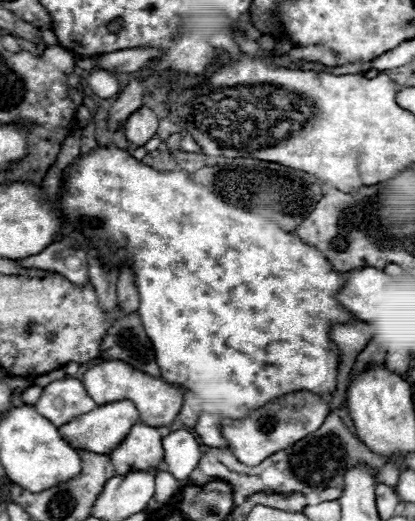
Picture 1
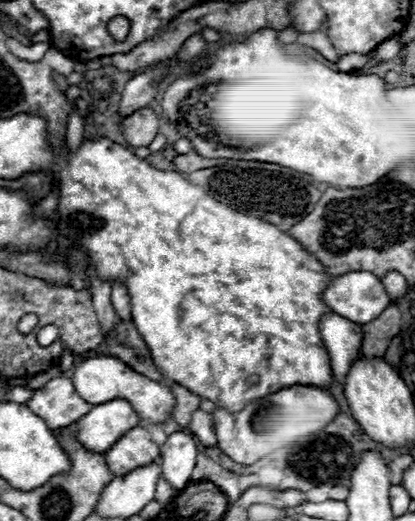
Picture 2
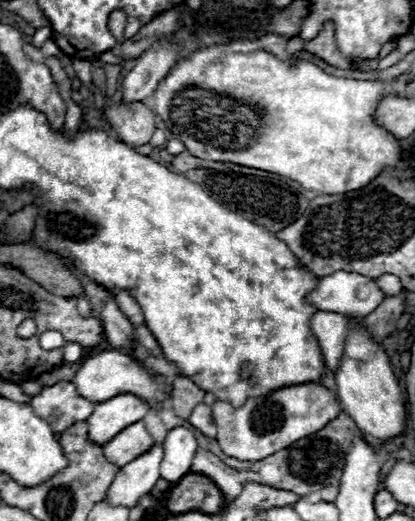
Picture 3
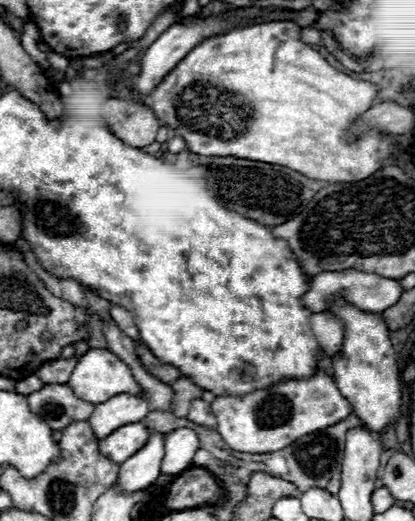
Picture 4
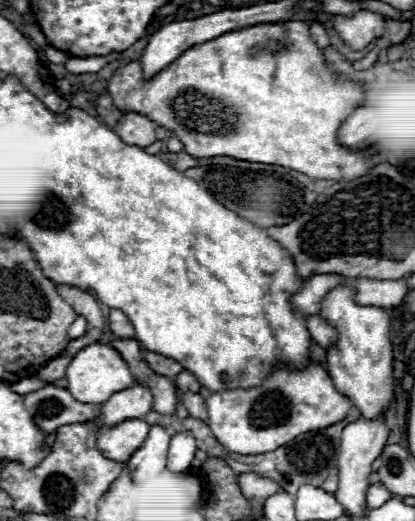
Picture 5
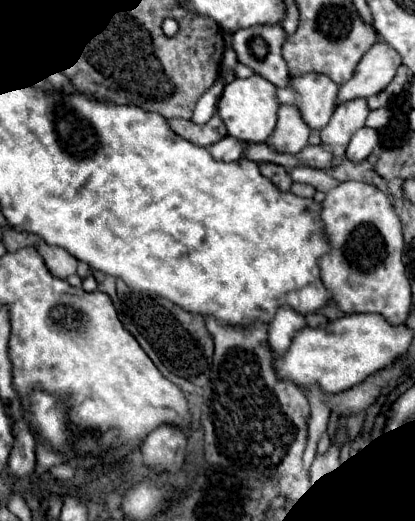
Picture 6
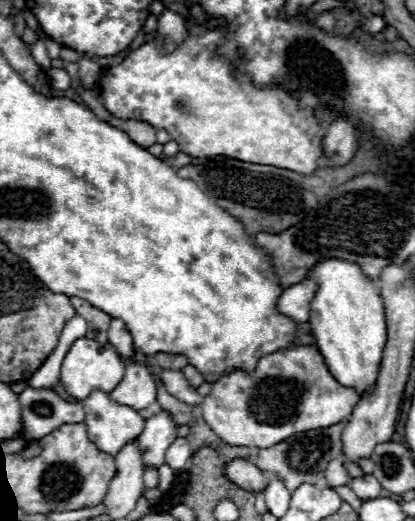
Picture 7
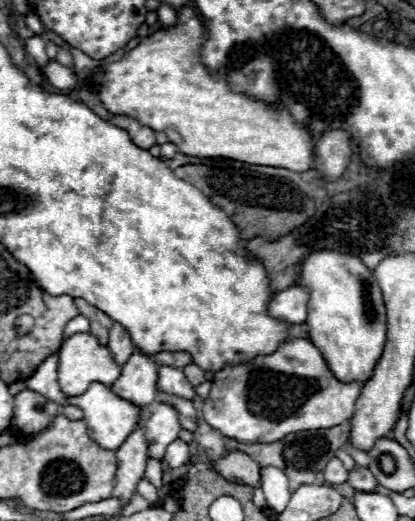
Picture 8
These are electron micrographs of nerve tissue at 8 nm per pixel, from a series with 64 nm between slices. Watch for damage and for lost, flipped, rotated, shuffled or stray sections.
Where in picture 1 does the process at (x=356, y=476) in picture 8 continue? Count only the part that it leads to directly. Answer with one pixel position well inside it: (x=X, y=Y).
(x=386, y=500)

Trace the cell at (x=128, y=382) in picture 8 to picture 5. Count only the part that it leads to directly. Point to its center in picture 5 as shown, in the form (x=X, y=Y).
(x=135, y=402)

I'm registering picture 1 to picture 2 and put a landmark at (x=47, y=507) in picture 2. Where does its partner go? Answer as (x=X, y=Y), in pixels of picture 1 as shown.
(x=53, y=504)

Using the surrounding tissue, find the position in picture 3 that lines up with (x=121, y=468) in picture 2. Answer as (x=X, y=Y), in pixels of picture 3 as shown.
(x=120, y=464)

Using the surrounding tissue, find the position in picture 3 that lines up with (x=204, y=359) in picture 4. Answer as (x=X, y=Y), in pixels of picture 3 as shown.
(x=207, y=354)

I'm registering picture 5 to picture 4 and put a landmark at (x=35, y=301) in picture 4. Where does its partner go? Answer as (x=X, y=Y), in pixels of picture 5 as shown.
(x=39, y=303)

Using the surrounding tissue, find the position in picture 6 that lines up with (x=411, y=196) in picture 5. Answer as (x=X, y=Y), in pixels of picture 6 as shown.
(x=247, y=470)

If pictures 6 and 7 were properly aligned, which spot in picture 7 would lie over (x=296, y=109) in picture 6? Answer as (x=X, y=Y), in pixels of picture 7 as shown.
(x=117, y=412)

